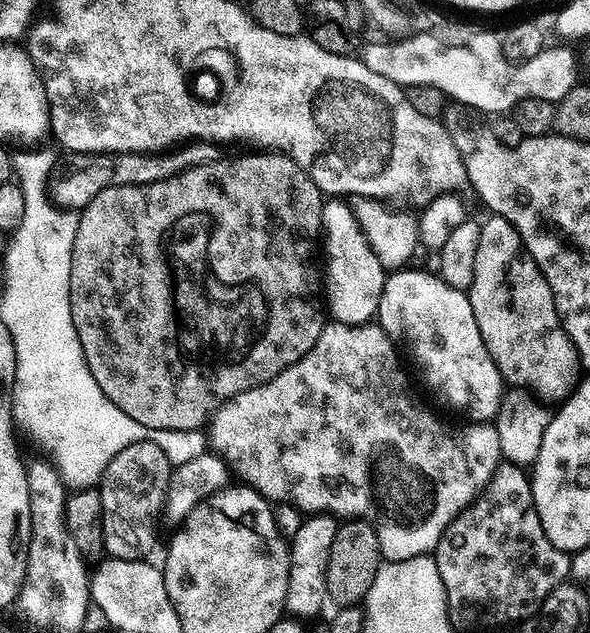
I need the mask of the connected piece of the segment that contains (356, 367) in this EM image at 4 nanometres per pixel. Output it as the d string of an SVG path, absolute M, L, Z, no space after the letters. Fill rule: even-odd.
M328 322L316 338L316 346L300 358L300 362L292 362L288 370L276 374L268 382L256 386L252 390L244 390L244 394L236 394L236 398L227 400L214 413L208 424L208 444L217 455L221 456L231 469L243 476L245 483L254 488L261 496L271 502L287 502L297 505L303 514L331 513L338 518L357 518L367 520L376 530L376 538L380 542L383 561L407 560L417 556L433 553L440 542L444 530L461 512L473 504L474 499L486 488L492 474L503 463L498 431L490 422L466 422L463 428L449 428L442 420L437 420L430 412L425 412L410 397L410 388L406 385L406 372L398 361L399 349L390 335L377 322L369 324L339 324Z

